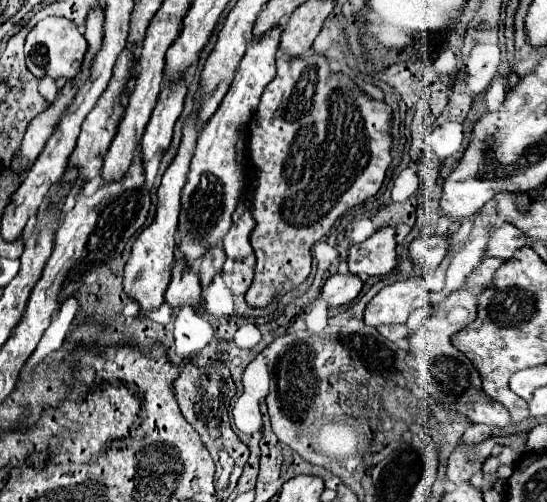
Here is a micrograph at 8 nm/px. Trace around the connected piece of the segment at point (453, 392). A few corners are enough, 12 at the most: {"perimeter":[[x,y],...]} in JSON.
{"perimeter":[[486,257],[410,337],[430,363],[432,395],[472,423],[504,429],[508,409],[484,395],[450,343],[478,315],[502,259]]}

